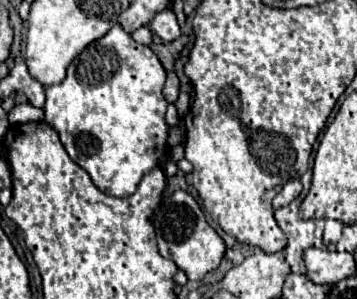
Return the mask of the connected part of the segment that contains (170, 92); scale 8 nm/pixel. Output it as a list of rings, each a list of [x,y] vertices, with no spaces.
[[[174,71],[168,73],[168,79],[166,79],[166,85],[164,85],[164,91],[162,91],[168,103],[176,103],[176,99],[178,99],[178,87],[180,87],[180,81],[178,81],[176,73]]]

